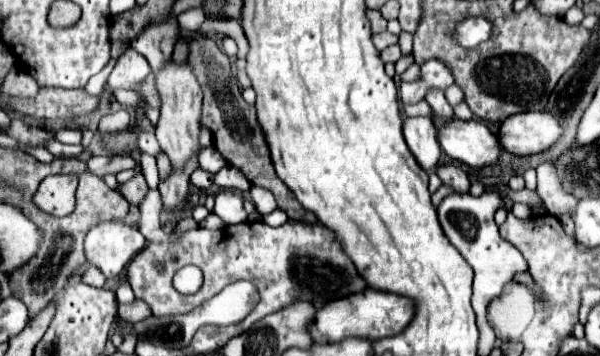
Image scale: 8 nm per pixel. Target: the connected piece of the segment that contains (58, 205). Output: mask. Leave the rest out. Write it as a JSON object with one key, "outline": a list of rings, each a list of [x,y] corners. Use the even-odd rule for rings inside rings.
{"outline":[[[49,175],[40,183],[33,201],[41,210],[63,217],[75,209],[75,189],[75,175]]]}

